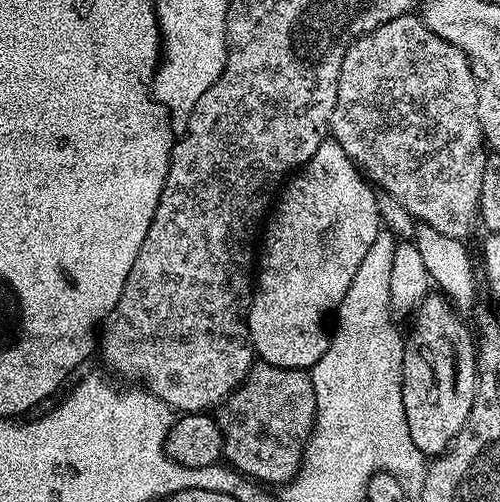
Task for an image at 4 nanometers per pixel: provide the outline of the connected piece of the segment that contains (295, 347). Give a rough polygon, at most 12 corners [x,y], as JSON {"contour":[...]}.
{"contour":[[332,137],[264,223],[254,354],[306,371],[380,230]]}

